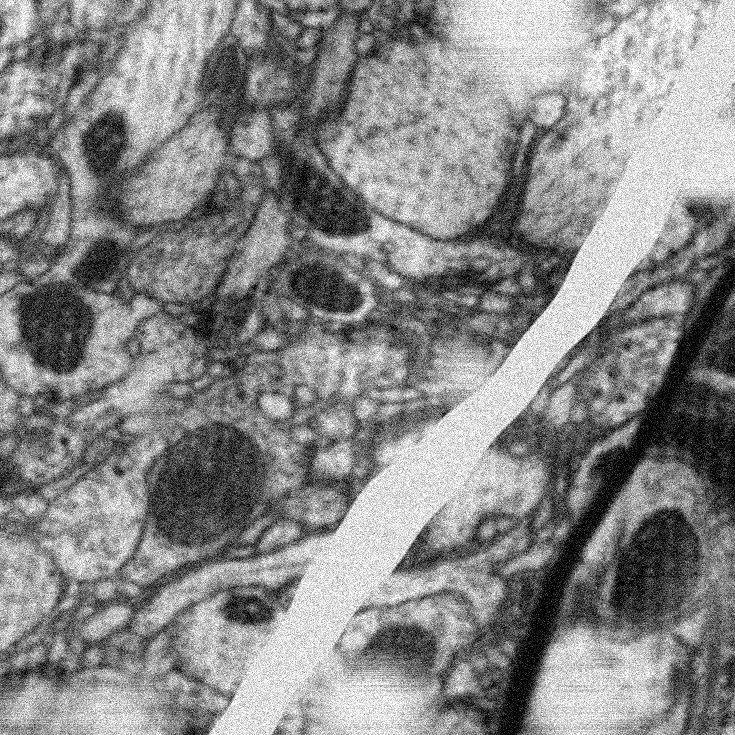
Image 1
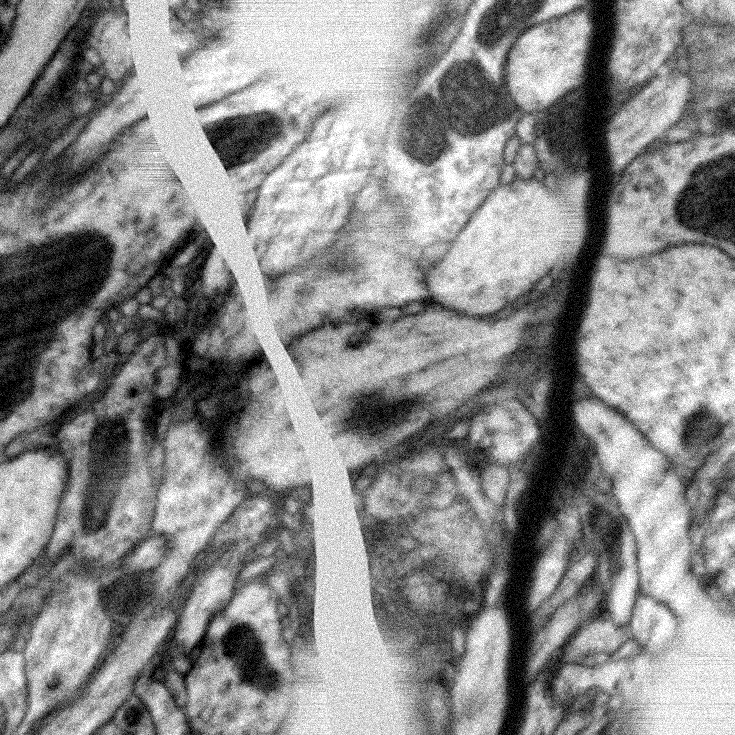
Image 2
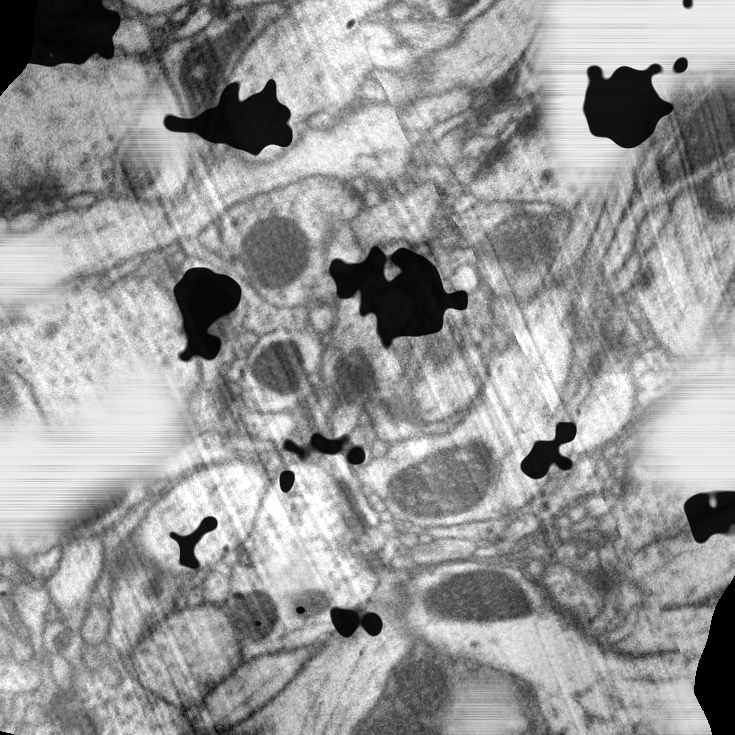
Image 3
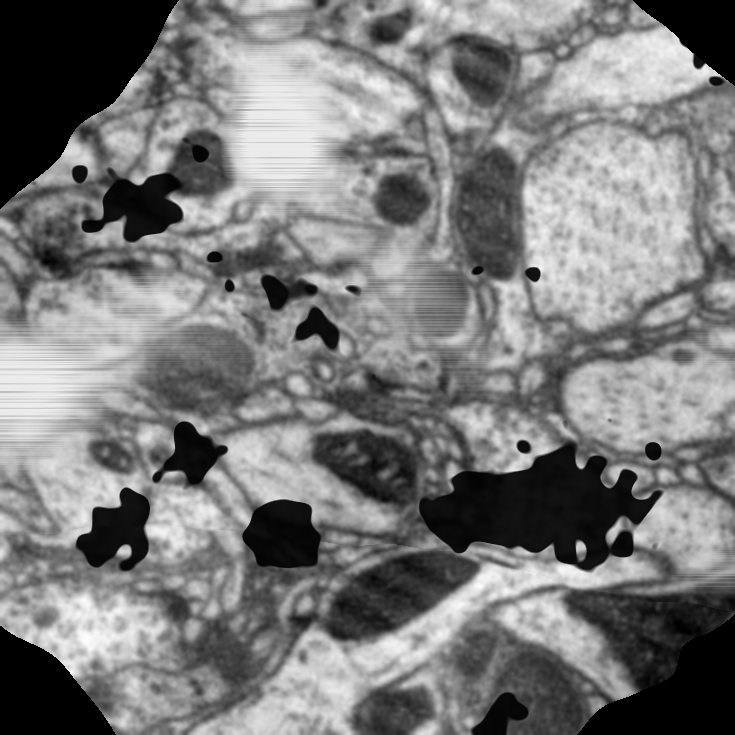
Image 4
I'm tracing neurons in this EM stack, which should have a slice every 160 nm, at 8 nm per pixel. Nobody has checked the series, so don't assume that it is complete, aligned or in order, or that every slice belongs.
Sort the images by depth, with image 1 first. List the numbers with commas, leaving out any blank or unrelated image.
1, 4, 3, 2

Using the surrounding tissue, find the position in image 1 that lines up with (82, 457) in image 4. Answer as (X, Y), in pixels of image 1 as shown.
(187, 627)

